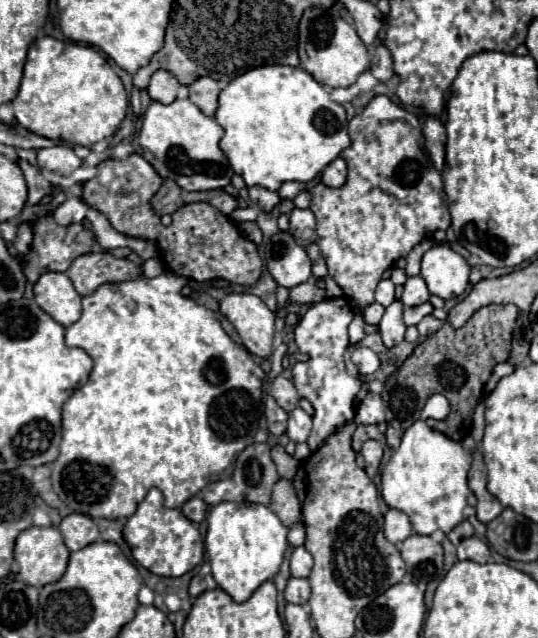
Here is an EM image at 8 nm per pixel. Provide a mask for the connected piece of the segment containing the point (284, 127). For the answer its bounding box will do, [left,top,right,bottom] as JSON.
[215,64,351,190]

